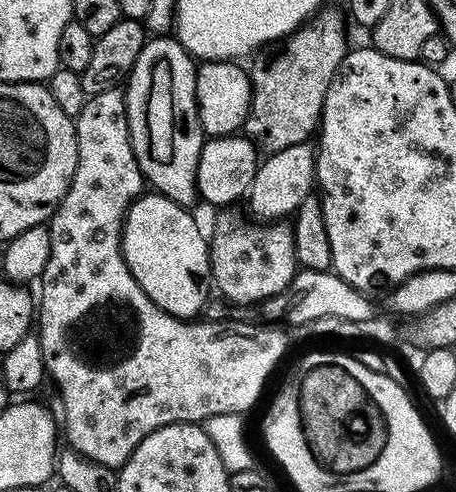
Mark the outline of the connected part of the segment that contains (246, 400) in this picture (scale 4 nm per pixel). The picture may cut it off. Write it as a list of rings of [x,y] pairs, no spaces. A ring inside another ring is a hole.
[[[112,89],[101,93],[100,95],[92,95],[87,100],[87,104],[81,109],[79,115],[74,116],[75,121],[75,136],[77,137],[77,169],[73,173],[73,181],[69,185],[69,189],[63,194],[62,199],[59,200],[55,205],[55,212],[51,214],[49,220],[49,228],[51,230],[52,245],[49,249],[49,261],[45,265],[43,274],[41,276],[41,284],[43,283],[43,292],[37,295],[37,334],[39,336],[39,344],[43,350],[43,365],[46,374],[53,382],[59,386],[59,399],[63,402],[63,419],[61,415],[61,427],[67,430],[67,439],[69,442],[70,450],[76,451],[79,455],[84,455],[89,461],[93,461],[97,465],[105,465],[112,469],[118,469],[122,467],[125,461],[129,461],[129,457],[133,453],[133,449],[137,449],[137,445],[141,445],[141,441],[145,441],[145,437],[149,437],[149,433],[153,433],[157,429],[161,429],[165,425],[170,423],[197,423],[202,424],[209,417],[214,415],[220,415],[221,413],[247,413],[247,410],[258,401],[263,395],[263,386],[267,383],[267,378],[275,371],[275,366],[283,359],[283,354],[287,351],[287,335],[282,331],[284,328],[279,325],[264,325],[262,322],[256,321],[257,323],[195,323],[199,321],[188,321],[186,319],[177,319],[175,316],[160,309],[155,302],[149,297],[149,293],[145,293],[145,289],[141,289],[141,285],[137,285],[137,281],[133,277],[133,273],[129,269],[129,265],[123,259],[123,219],[127,215],[127,211],[131,208],[131,202],[134,199],[139,198],[140,195],[144,194],[145,191],[145,180],[141,169],[137,165],[135,160],[135,154],[131,148],[131,134],[127,128],[127,100],[124,92],[119,89]]]

